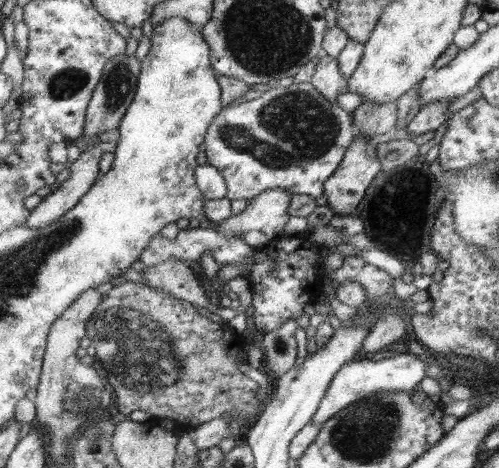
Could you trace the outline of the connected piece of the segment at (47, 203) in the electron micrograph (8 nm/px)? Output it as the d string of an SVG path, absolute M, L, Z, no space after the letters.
M98 141L97 145L81 152L79 157L69 164L70 176L68 176L68 179L62 182L57 190L48 194L46 197L43 197L42 201L34 209L30 210L30 215L28 216L25 225L28 226L28 228L44 227L76 207L76 204L86 196L88 190L101 176L98 164L100 163L100 159L102 159L102 155L104 155L104 153L114 153L116 146L116 143Z

